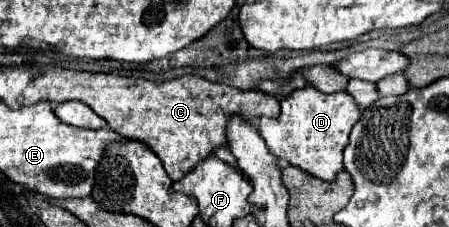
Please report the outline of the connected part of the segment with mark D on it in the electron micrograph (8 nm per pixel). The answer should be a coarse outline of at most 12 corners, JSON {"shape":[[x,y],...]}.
{"shape":[[301,88],[259,120],[277,158],[333,182],[361,110]]}

